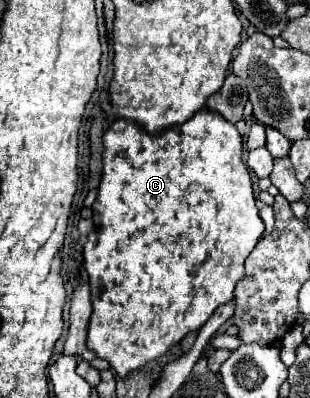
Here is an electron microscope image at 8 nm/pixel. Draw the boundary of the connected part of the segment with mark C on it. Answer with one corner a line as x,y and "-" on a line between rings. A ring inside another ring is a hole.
203,107
201,111
197,111
189,121
185,121
183,125
173,125
169,129
165,129
159,135
151,135
145,129
141,129
135,121
129,119
117,119
103,137
105,143
105,151
103,151
103,169
105,175
101,179
99,185
99,193
97,193
97,201
93,203
95,209
95,229
89,233
83,255
85,255
85,269
89,273
89,285
91,285
91,303
93,303
93,315
89,321
89,335
87,335
87,347
91,351
97,353
97,357
105,359
111,363
111,367
115,367
115,371
125,377
127,373
131,373
133,369
147,365
149,361
159,359
161,355
165,355
169,351
171,345
179,343
189,331
201,329
203,323
211,317
211,313
233,299
233,289
237,285
239,279
245,277
245,257
249,255
249,251
253,251
253,247
257,245
257,241
261,239
265,225
259,217
259,209
255,205
255,195
251,189
251,177
249,171
243,163
243,143
241,143
241,135
237,131
235,125
231,125
229,121
217,117
217,111
209,111
207,107

